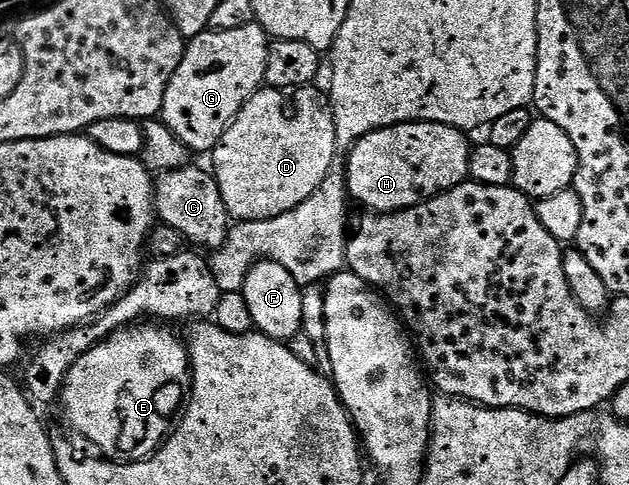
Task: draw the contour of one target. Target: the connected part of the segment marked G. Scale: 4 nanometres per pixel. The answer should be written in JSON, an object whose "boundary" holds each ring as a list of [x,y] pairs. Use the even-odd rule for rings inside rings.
{"boundary":[[[257,22],[225,31],[209,29],[190,40],[181,64],[168,82],[162,112],[162,122],[187,145],[189,152],[211,153],[242,105],[265,86],[269,46],[270,37]]]}

